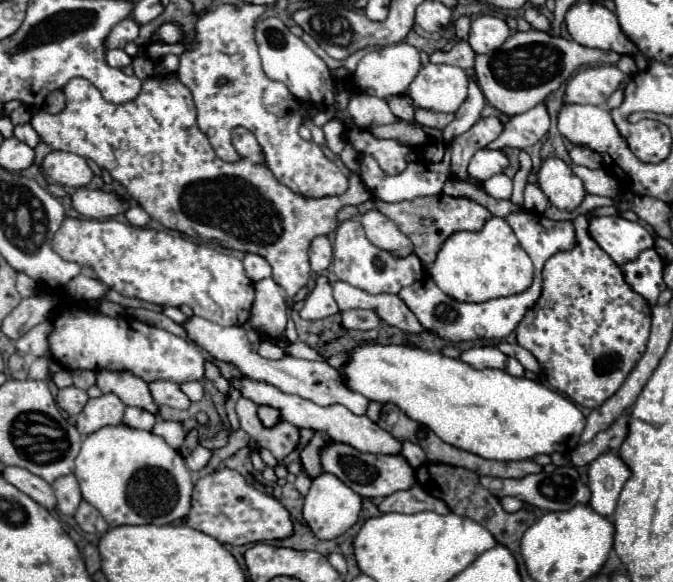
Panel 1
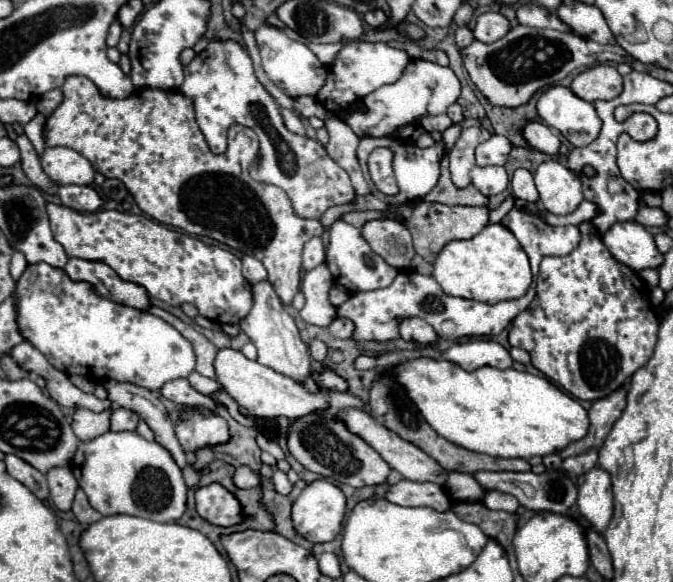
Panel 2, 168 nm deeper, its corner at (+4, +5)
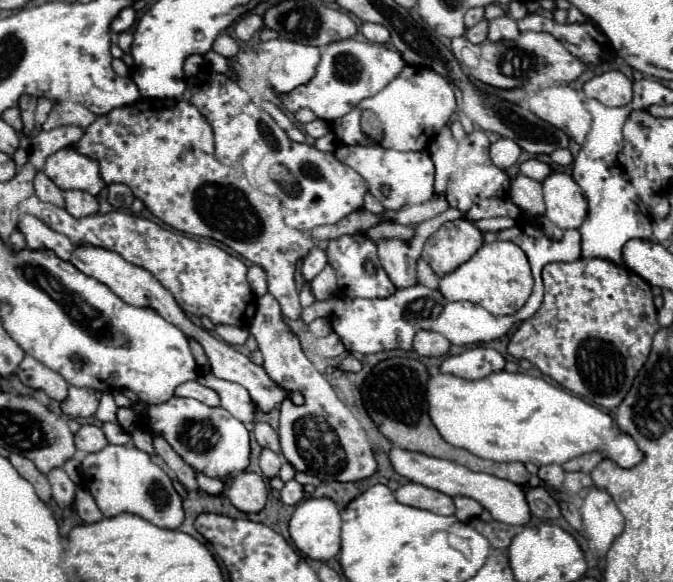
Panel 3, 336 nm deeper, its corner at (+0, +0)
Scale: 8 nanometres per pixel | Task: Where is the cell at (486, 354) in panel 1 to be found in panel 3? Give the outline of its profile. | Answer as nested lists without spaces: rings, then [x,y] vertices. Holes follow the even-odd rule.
[[[476,346],[458,356],[444,358],[440,364],[440,372],[454,374],[466,380],[480,380],[492,372],[504,370],[504,364],[504,358],[494,348]]]

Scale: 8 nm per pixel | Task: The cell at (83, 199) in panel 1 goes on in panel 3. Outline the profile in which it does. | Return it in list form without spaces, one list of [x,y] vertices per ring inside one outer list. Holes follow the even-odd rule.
[[[70,190],[70,192],[64,192],[64,198],[66,198],[66,210],[76,218],[92,216],[98,212],[98,200],[88,192]]]

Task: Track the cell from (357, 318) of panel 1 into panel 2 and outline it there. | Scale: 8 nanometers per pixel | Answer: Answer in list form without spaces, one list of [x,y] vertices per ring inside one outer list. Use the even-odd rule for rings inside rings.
[[[336,317],[330,325],[328,325],[328,329],[330,329],[330,333],[334,335],[334,337],[340,337],[340,339],[348,339],[348,337],[352,337],[352,333],[354,333],[354,329],[356,329],[356,325],[350,321],[350,319],[344,319],[344,317]]]

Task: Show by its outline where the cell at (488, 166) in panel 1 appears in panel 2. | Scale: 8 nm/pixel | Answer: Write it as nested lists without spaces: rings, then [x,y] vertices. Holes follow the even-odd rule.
[[[492,135],[488,141],[480,143],[476,147],[476,165],[486,167],[486,165],[504,165],[508,159],[512,145],[506,137],[502,135]]]

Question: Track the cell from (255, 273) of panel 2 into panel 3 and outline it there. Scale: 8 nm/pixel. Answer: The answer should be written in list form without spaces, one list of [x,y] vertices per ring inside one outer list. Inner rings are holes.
[[[250,266],[248,268],[248,282],[250,282],[250,288],[254,290],[256,296],[264,296],[266,290],[268,290],[268,284],[266,284],[266,274],[260,266]]]

